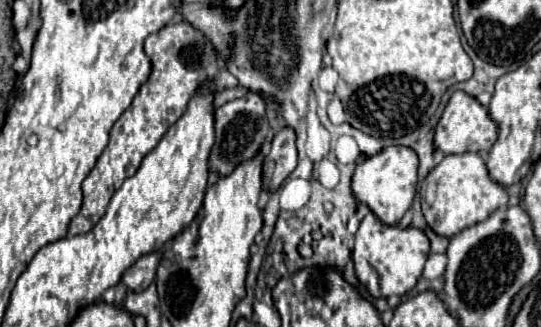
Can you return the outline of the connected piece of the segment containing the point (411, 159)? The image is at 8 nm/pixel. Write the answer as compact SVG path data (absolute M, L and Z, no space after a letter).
M387 147L381 153L357 165L353 175L353 195L359 203L367 205L385 225L397 225L409 211L417 185L417 153L409 147Z

